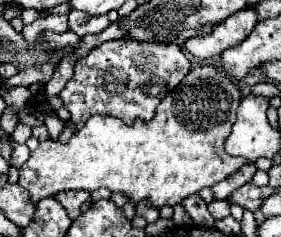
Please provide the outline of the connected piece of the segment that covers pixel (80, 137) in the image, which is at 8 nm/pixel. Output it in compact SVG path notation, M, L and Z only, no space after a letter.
M211 64L195 66L175 88L175 98L165 96L149 122L135 120L131 126L127 126L119 118L91 116L85 122L85 126L71 136L67 144L59 144L55 140L41 142L39 148L31 152L29 160L19 168L19 186L23 186L31 194L31 202L35 204L63 190L91 192L97 188L109 188L111 192L125 192L135 204L143 202L145 198L149 198L151 206L159 208L165 204L167 206L181 204L187 196L197 194L205 186L221 182L241 166L249 164L245 158L233 158L225 152L225 140L231 134L239 102L241 90L231 76L223 74L217 66Z

